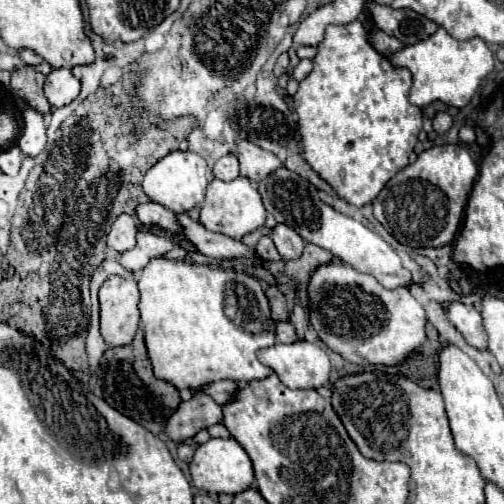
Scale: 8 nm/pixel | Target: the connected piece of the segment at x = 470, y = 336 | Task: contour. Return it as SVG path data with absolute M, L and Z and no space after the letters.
M462 301L442 303L444 313L462 337L476 349L486 349L486 333L482 333L482 319L478 317L478 309L474 305L466 305Z

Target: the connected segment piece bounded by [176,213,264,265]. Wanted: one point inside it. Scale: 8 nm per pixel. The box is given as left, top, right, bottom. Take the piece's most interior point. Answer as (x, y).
(215, 245)

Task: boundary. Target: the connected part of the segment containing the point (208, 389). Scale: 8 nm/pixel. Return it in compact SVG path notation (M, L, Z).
M216 381L212 385L204 387L204 393L208 393L210 397L214 397L214 401L218 401L220 405L226 405L232 401L232 397L238 393L238 383L234 381Z

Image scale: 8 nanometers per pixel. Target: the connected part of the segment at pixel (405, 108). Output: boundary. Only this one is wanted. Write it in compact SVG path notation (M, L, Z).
M360 21L326 29L326 37L318 45L318 53L312 61L312 73L300 81L300 87L292 97L298 115L302 159L338 193L340 199L354 207L368 205L378 197L382 187L408 165L408 155L422 131L422 109L408 101L412 73L406 67L392 65L386 55L378 53L368 43L368 35Z

